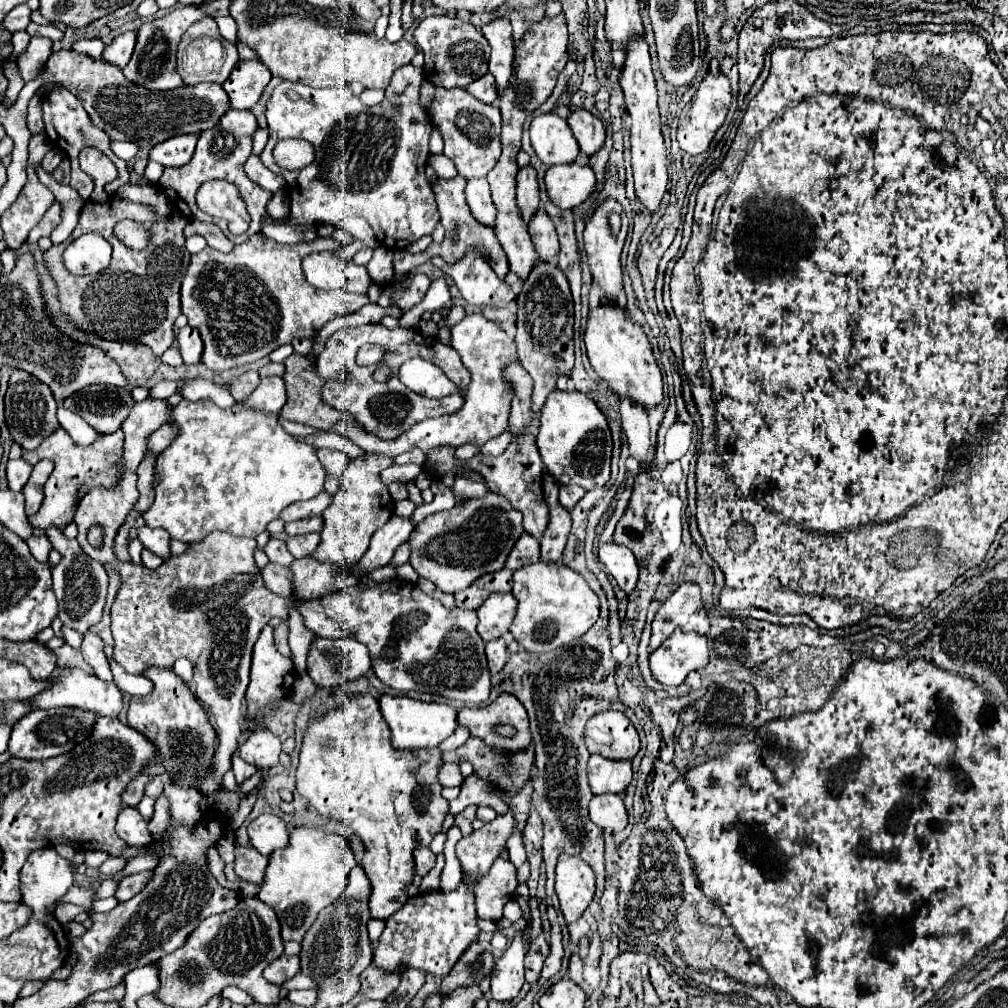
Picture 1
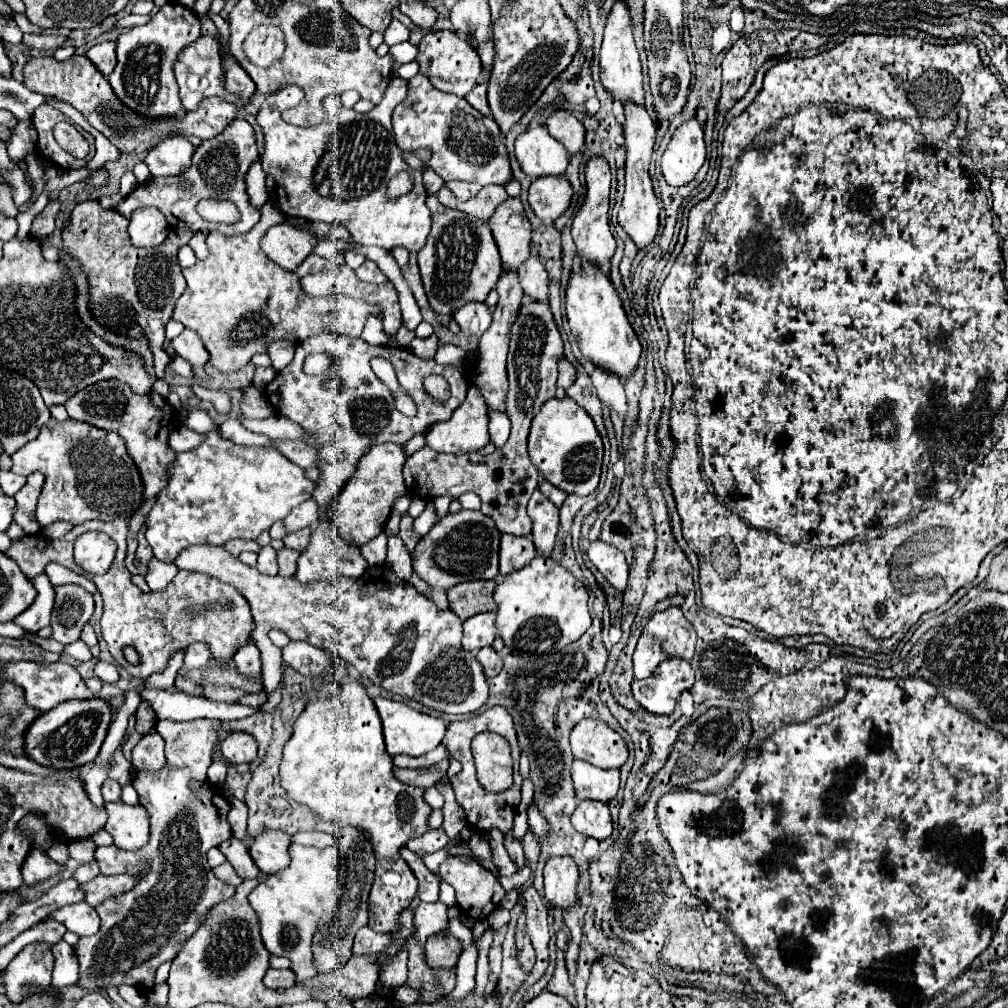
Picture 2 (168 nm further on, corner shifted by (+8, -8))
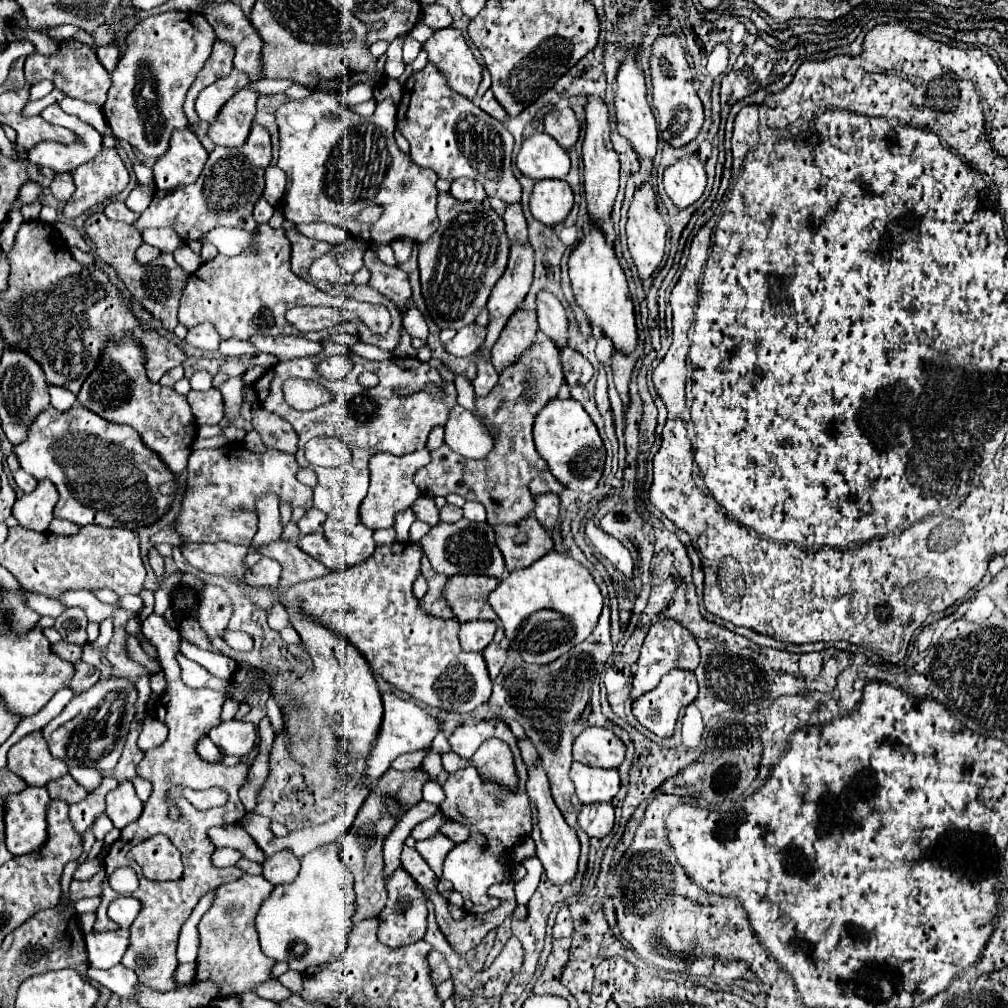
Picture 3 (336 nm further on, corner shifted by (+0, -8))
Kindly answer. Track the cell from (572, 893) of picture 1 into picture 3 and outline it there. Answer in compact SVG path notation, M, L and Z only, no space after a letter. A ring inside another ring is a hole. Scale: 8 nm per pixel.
M538 764L536 768L528 768L528 796L530 796L530 806L534 810L534 828L530 838L536 844L536 856L540 858L544 872L548 876L550 882L554 884L564 884L564 882L572 882L578 874L578 854L580 854L580 842L576 832L566 824L564 816L560 814L560 810L556 808L552 794L550 794L550 786L548 786L548 778L546 772L542 770L542 766Z

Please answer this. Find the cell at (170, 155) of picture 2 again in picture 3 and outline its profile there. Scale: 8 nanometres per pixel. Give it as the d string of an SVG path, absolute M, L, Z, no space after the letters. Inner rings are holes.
M190 128L176 130L170 138L166 156L154 164L154 182L158 190L172 190L182 184L192 184L208 158L208 152L198 142Z

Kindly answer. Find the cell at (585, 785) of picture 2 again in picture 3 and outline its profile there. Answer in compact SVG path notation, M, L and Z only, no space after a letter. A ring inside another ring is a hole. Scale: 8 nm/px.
M572 762L570 778L576 784L576 794L582 804L588 802L612 802L620 790L618 770L594 768L586 764Z

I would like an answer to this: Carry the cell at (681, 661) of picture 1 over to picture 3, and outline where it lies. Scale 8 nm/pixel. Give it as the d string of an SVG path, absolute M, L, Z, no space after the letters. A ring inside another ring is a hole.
M672 668L666 676L662 676L660 684L654 690L650 690L650 692L646 692L646 696L638 696L638 700L634 700L632 712L642 726L646 726L654 734L666 738L674 732L674 724L676 724L680 708L688 706L696 696L698 696L698 682L696 682L694 672Z

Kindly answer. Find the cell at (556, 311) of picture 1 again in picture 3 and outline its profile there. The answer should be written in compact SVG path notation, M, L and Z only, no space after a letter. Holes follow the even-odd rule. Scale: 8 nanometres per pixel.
M550 338L534 344L534 348L518 360L518 364L510 364L510 368L500 374L500 380L488 398L476 398L476 416L480 416L484 424L496 424L500 430L492 452L482 460L466 460L443 444L430 454L432 460L428 466L418 468L414 484L424 496L446 496L454 492L466 500L482 502L486 506L486 520L490 526L518 524L530 516L534 512L534 494L528 484L546 468L546 462L536 452L532 440L532 424L536 414L558 396L562 384L564 370L558 346Z

